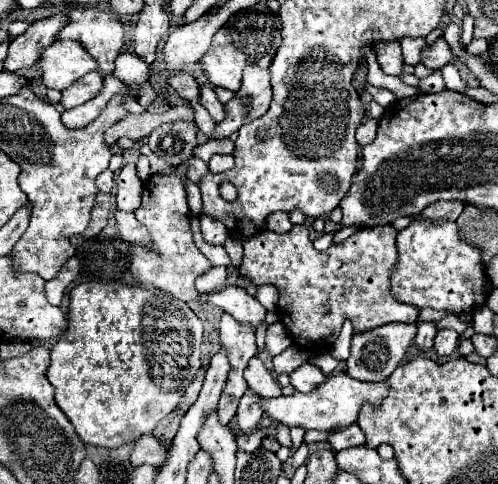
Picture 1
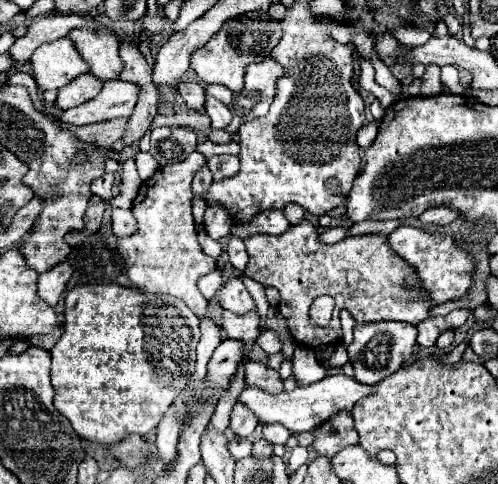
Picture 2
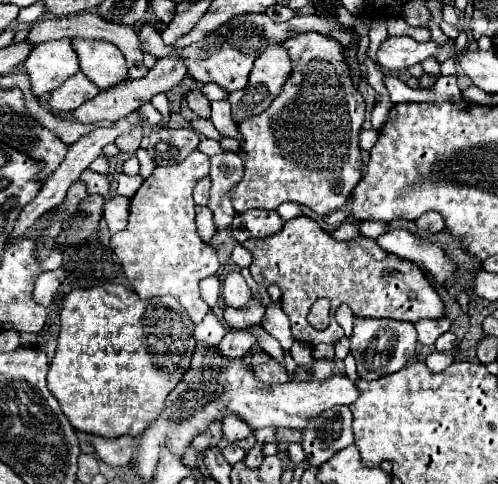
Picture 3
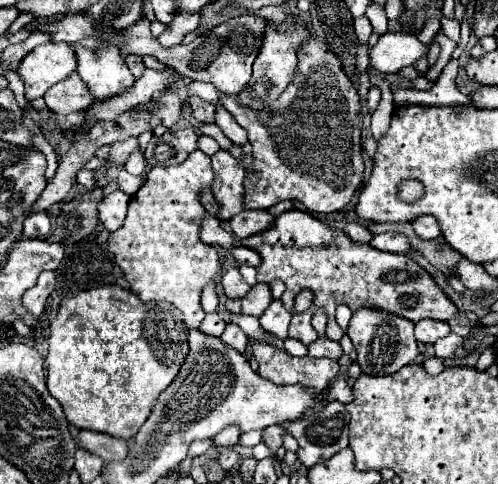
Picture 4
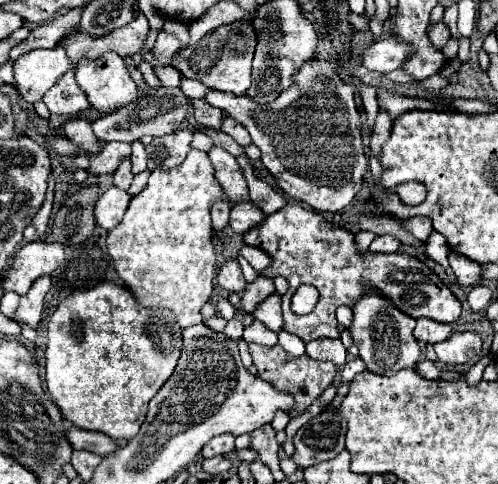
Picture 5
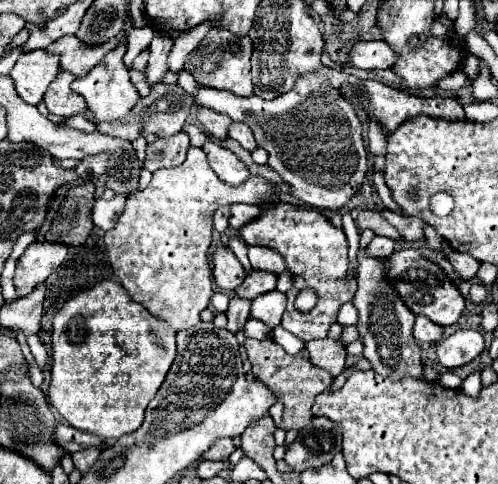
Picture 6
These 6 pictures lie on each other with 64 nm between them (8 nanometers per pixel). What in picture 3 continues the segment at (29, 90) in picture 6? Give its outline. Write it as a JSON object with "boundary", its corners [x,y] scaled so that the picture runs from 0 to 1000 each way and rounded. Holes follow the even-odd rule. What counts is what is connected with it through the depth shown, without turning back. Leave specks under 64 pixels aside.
{"boundary":[[[108,83],[68,95],[48,140],[60,157],[60,186],[68,198],[100,190],[161,145],[141,83]]]}

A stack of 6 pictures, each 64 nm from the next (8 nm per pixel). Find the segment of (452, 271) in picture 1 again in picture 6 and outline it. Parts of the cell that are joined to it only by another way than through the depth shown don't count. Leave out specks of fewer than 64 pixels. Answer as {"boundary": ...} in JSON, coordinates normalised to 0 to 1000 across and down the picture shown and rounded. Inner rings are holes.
{"boundary":[[[751,488],[747,500],[735,508],[735,525],[743,533],[767,533],[767,529],[783,529],[791,521],[791,496],[783,492],[767,492],[767,488]]]}

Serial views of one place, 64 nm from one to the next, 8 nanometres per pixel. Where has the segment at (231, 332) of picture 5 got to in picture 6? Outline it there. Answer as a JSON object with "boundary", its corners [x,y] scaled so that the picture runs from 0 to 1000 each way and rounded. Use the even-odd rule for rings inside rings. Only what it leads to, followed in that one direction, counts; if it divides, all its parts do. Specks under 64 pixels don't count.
{"boundary":[[[462,616],[462,628],[458,628],[458,640],[454,640],[454,653],[458,653],[458,682],[462,686],[474,686],[490,674],[490,665],[498,661],[502,653],[502,620],[494,616]]]}

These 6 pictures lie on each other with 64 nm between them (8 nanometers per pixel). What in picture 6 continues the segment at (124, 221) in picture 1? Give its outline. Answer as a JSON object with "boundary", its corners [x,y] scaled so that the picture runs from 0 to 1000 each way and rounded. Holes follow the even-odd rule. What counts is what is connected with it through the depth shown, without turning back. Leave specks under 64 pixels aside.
{"boundary":[[[209,393],[201,401],[201,409],[193,409],[189,430],[185,430],[189,463],[197,471],[205,471],[205,475],[225,475],[225,467],[233,463],[237,446],[241,446],[241,438],[249,430],[249,413],[253,413],[253,405]]]}

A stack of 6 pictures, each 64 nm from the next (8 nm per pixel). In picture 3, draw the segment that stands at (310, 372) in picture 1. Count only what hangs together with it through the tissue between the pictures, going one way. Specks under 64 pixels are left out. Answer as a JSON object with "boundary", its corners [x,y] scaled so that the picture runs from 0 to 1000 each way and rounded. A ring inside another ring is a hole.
{"boundary":[[[590,707],[586,719],[582,719],[582,731],[586,740],[602,752],[602,756],[622,756],[627,752],[627,719],[614,715],[610,707]]]}

